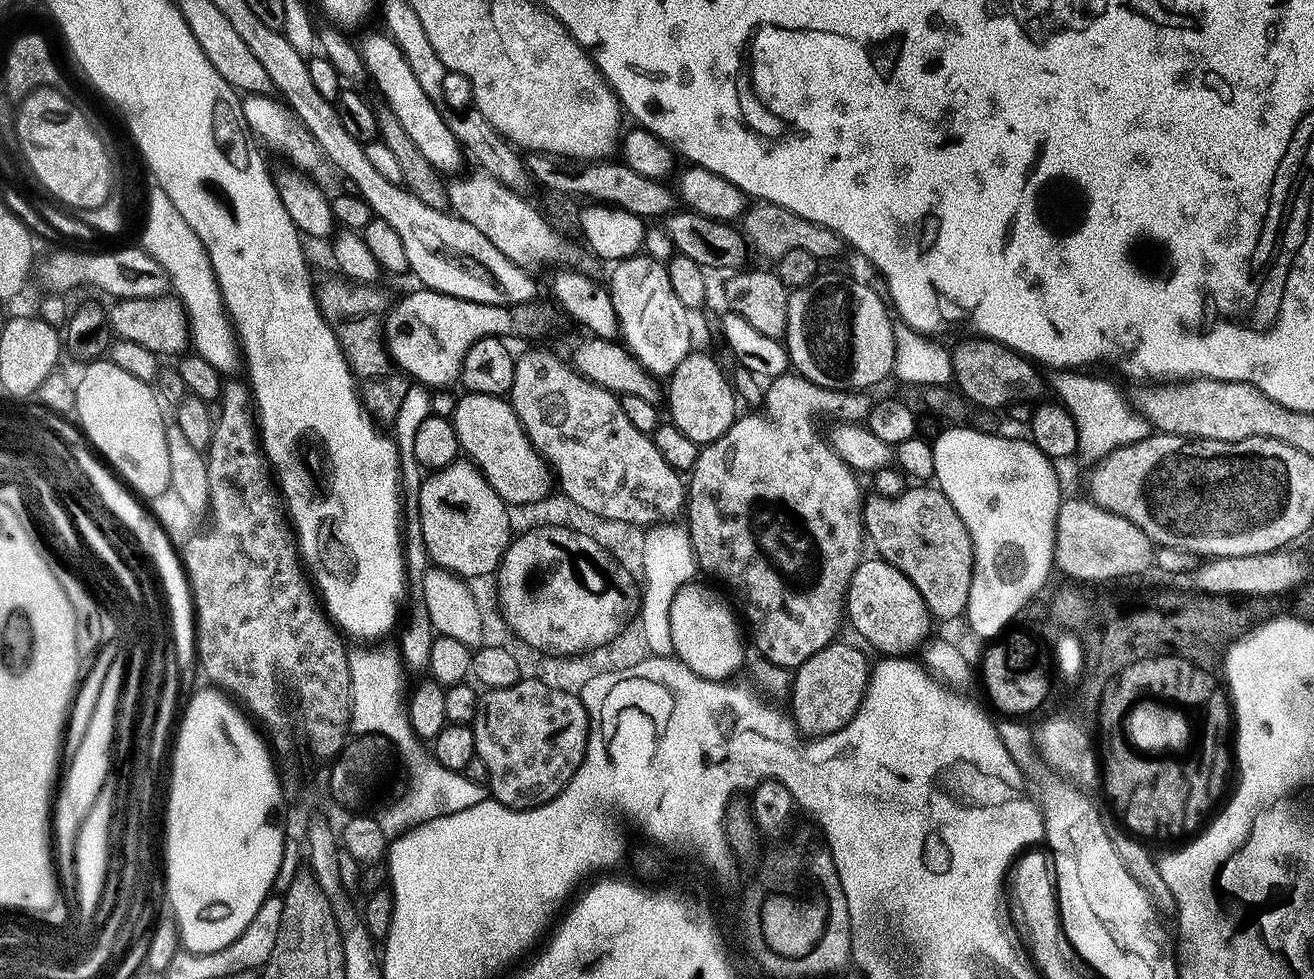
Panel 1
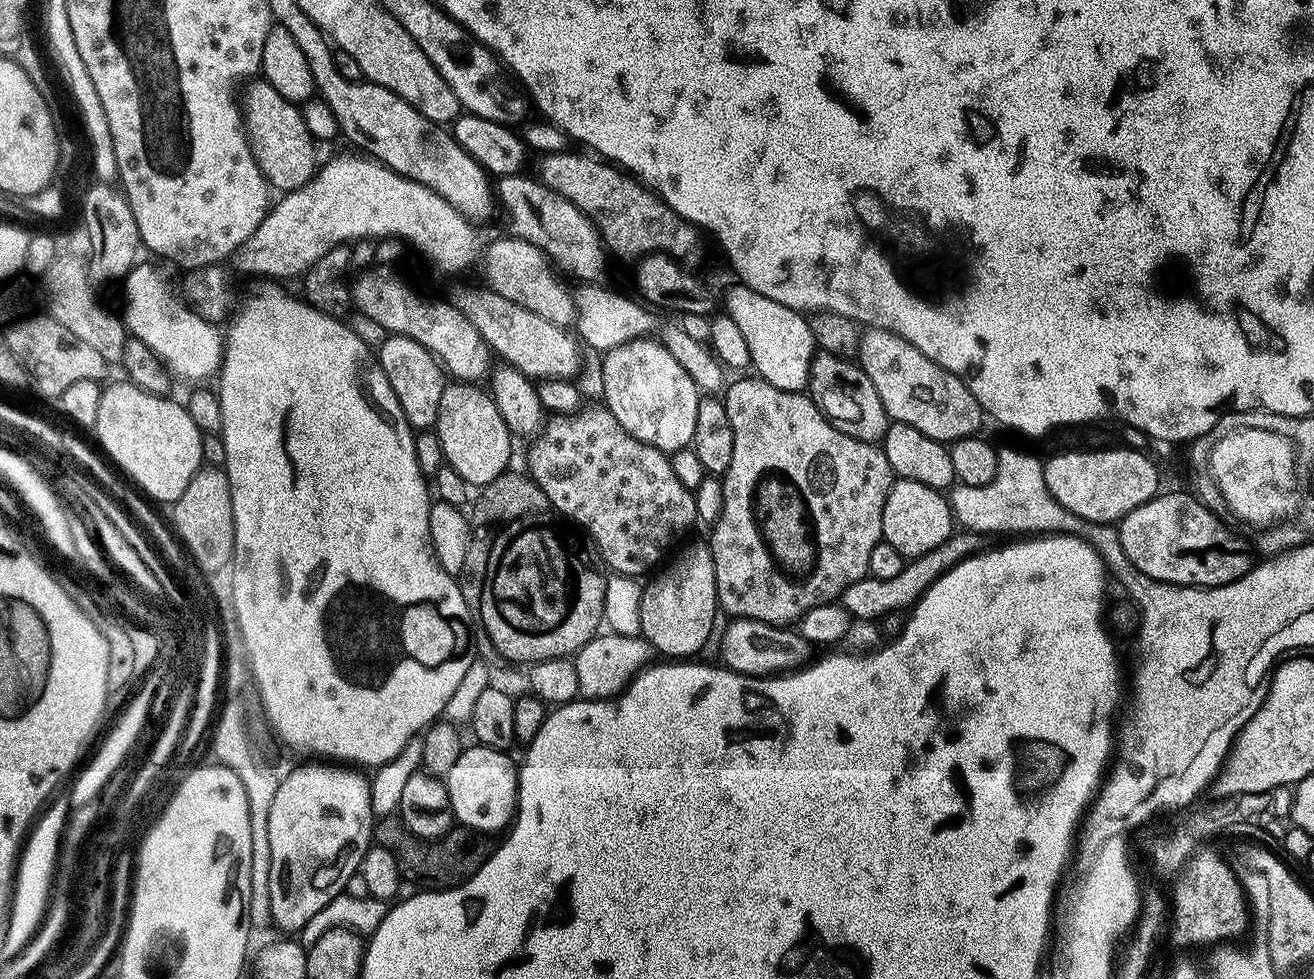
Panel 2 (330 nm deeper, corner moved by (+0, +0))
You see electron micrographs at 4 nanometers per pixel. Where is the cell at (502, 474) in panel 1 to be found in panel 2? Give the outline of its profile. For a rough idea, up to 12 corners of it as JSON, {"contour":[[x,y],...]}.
{"contour":[[472,382],[445,387],[434,433],[465,485],[505,475],[513,433]]}

